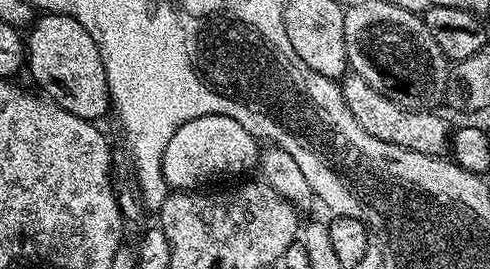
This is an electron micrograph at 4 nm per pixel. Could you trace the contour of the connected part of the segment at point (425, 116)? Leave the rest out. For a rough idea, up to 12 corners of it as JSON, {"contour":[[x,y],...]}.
{"contour":[[352,74],[340,81],[355,122],[434,158],[451,128],[433,110],[404,108]]}

